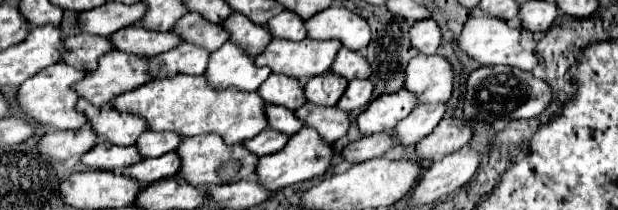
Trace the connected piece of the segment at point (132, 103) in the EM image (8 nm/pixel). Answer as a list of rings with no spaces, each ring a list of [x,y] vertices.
[[[177,75],[163,81],[149,81],[137,89],[131,89],[119,95],[111,107],[119,111],[129,111],[145,123],[149,123],[151,131],[177,131],[181,137],[195,137],[205,133],[217,133],[225,143],[235,145],[245,139],[255,137],[259,131],[267,127],[267,119],[263,113],[263,99],[253,93],[241,91],[215,91],[207,85],[205,77],[191,77],[191,75]]]

